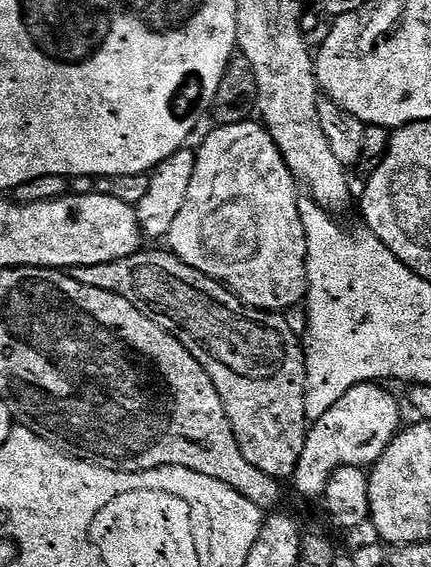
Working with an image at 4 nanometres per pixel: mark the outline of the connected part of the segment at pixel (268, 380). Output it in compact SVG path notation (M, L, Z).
M144 250L140 254L121 257L105 265L72 267L69 273L81 281L81 285L105 289L117 297L125 297L125 301L149 317L149 321L161 325L161 329L177 337L177 341L181 341L181 345L185 345L185 349L189 349L192 357L203 366L205 373L209 373L221 397L221 405L225 405L233 437L237 437L237 445L245 461L249 461L249 465L257 465L261 473L269 473L274 479L290 480L301 461L301 451L305 449L309 430L309 420L305 413L307 357L300 336L299 339L295 336L294 329L283 320L282 314L260 311L257 307L242 303L230 287L185 265L170 250L162 250Z

